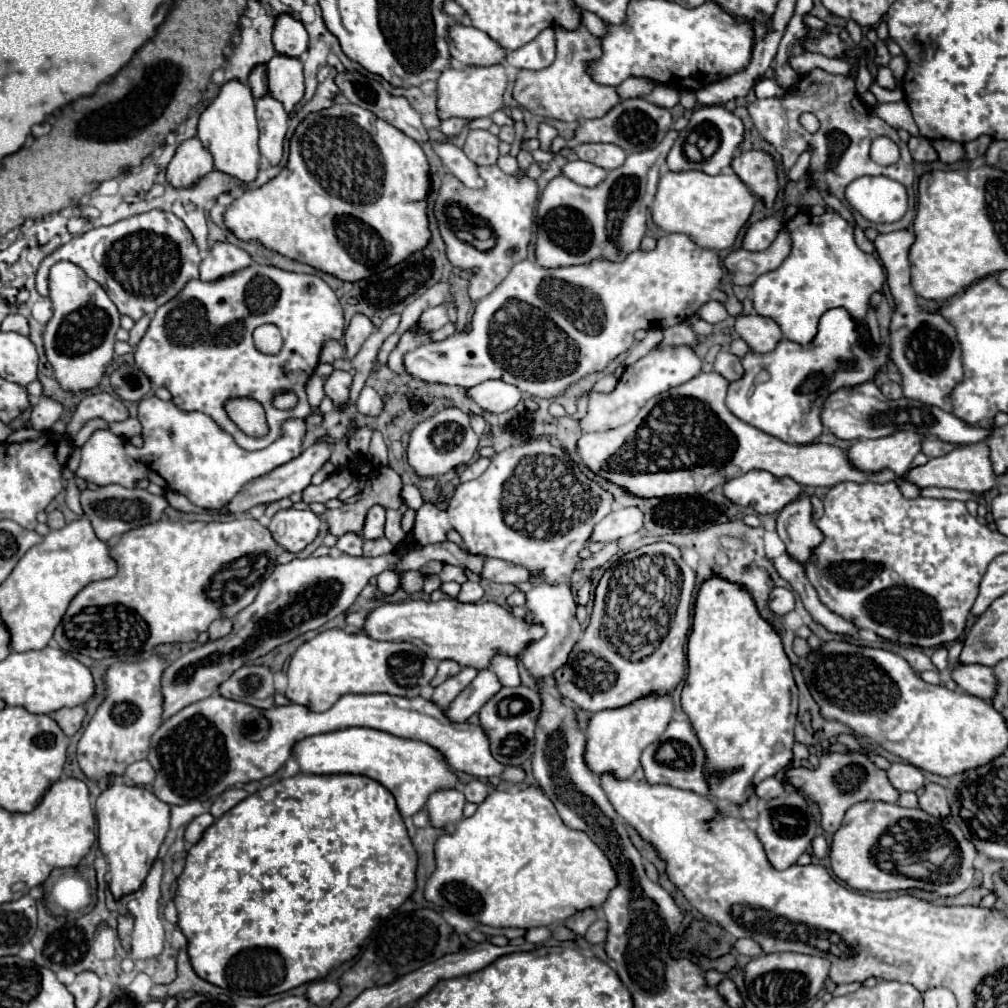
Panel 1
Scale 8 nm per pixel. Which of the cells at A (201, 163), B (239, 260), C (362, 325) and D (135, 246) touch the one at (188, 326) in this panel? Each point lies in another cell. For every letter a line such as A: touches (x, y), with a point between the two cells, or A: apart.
A: apart
B: touches (226, 274)
C: touches (344, 330)
D: touches (175, 295)

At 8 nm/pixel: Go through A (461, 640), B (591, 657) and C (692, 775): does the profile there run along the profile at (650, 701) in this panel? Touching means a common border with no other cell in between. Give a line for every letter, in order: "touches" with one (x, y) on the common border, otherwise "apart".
A: apart
B: touches (630, 702)
C: touches (653, 741)

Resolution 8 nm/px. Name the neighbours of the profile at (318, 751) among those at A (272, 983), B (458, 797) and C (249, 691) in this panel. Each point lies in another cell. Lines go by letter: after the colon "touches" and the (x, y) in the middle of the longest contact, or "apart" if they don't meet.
A: touches (363, 776)
B: touches (439, 789)
C: apart

